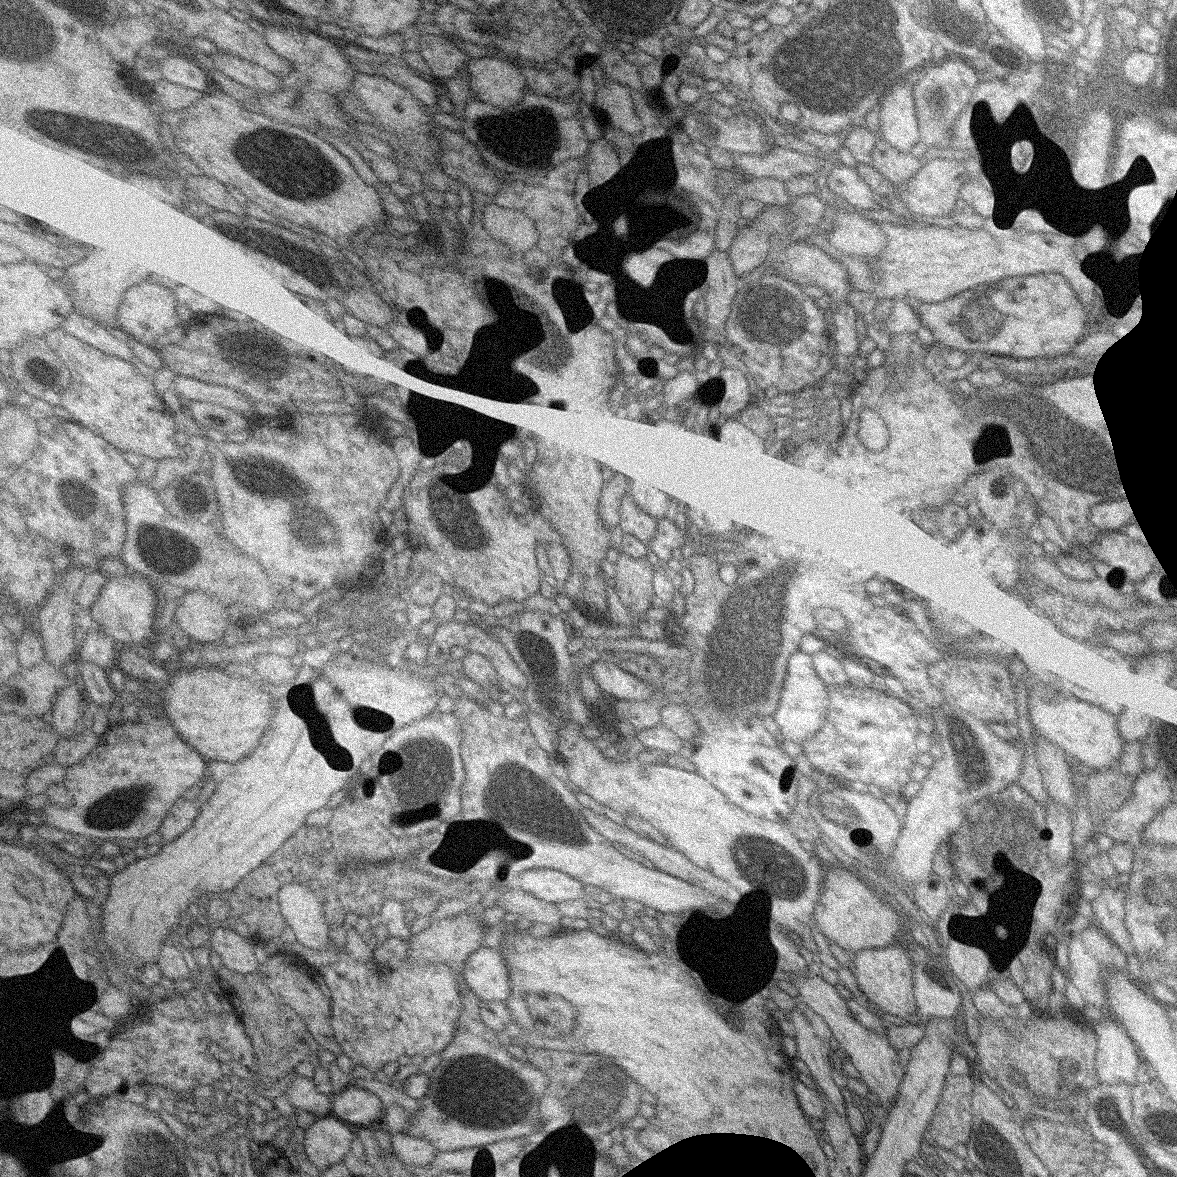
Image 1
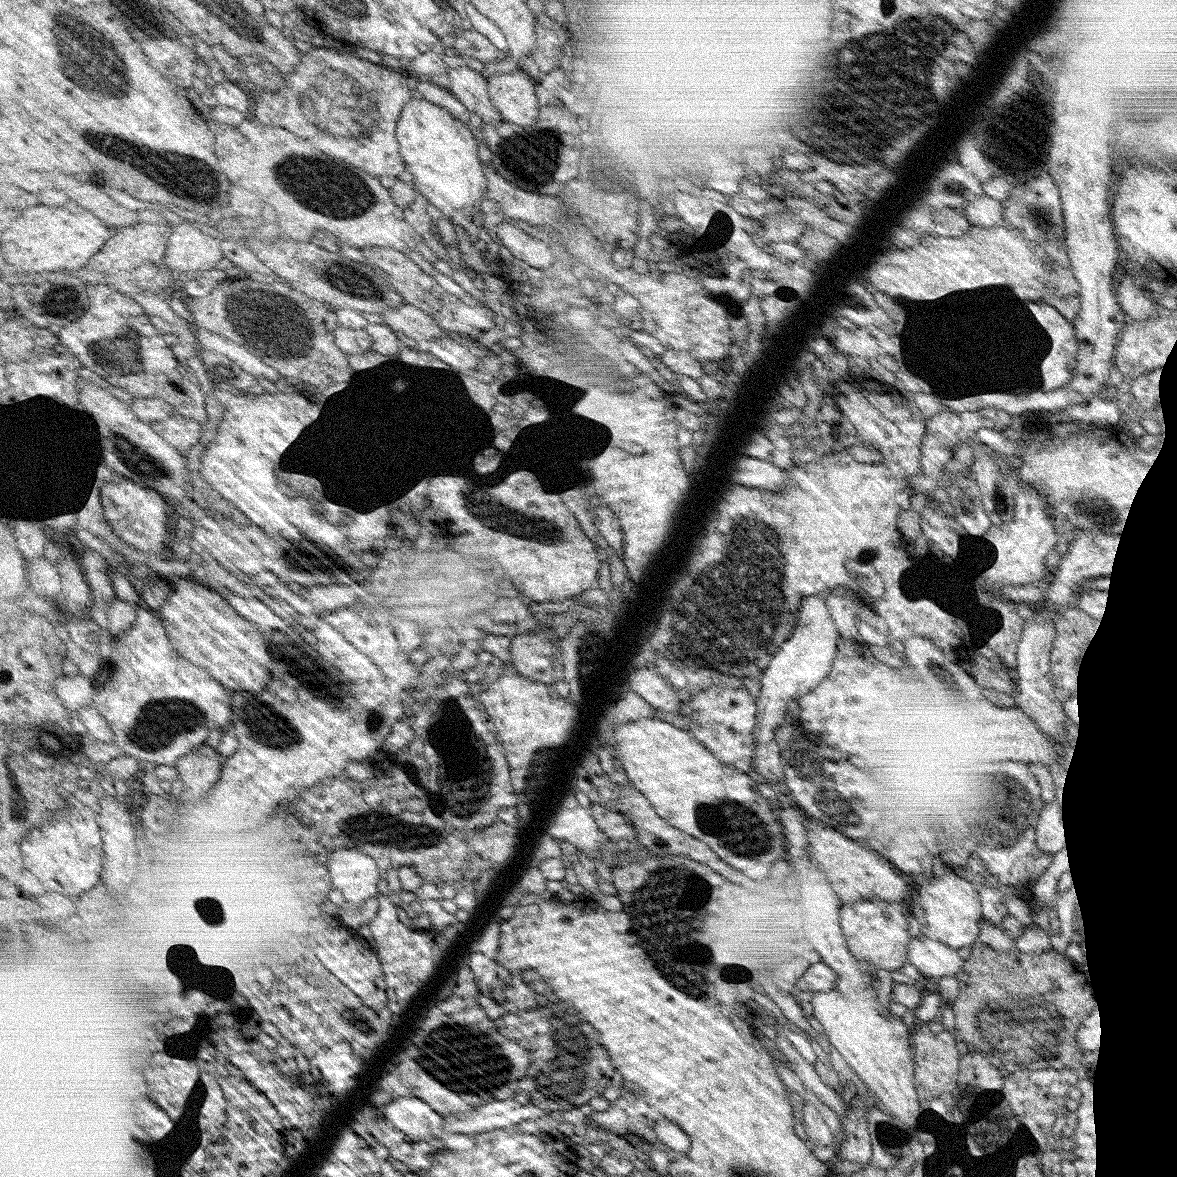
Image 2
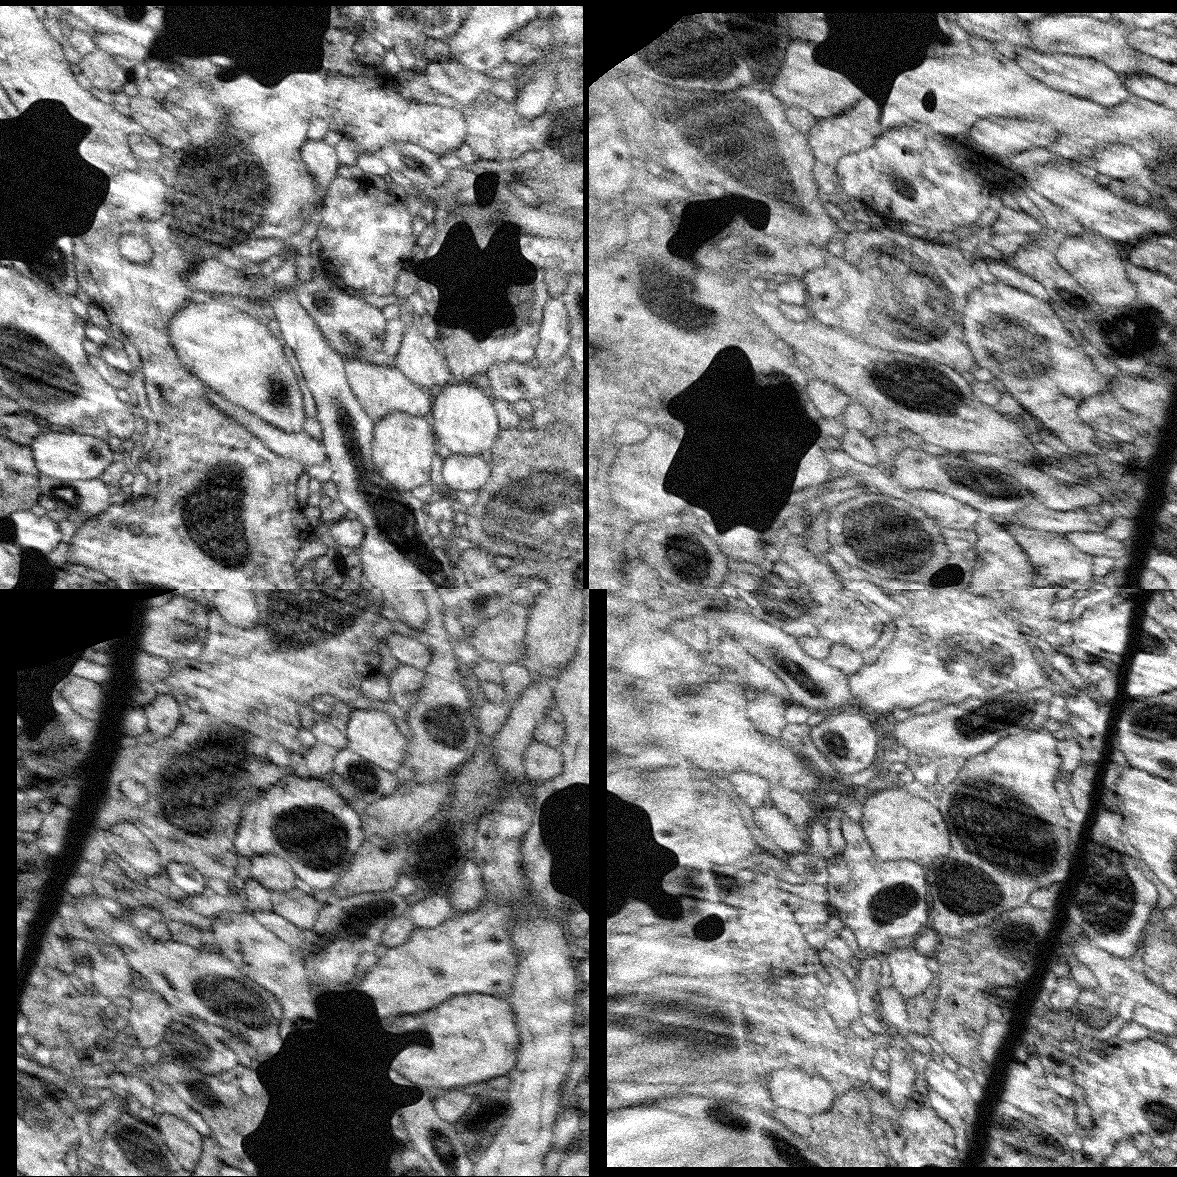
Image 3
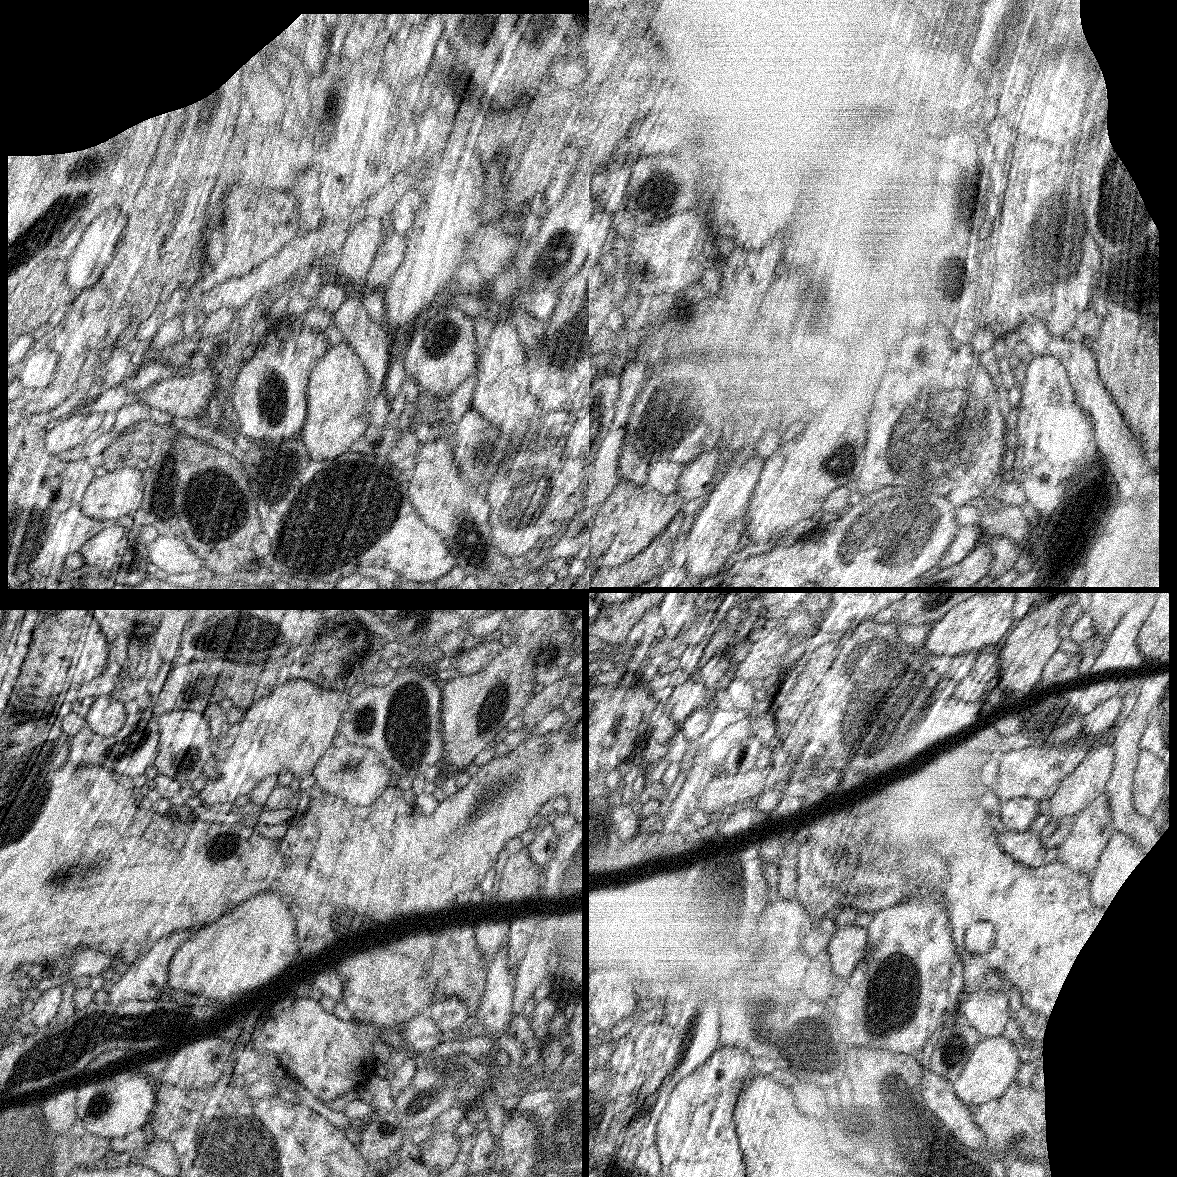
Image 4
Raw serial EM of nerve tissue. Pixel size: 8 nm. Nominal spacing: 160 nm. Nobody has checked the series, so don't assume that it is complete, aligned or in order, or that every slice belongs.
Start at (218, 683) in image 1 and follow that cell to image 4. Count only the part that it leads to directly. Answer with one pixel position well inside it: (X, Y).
(336, 401)

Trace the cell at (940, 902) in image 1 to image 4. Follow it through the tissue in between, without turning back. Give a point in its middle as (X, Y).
(203, 1058)

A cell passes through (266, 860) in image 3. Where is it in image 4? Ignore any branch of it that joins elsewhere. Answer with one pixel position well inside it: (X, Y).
(847, 951)

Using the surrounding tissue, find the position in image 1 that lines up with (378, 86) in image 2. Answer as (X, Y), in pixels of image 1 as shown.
(332, 61)

